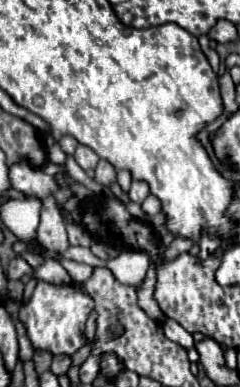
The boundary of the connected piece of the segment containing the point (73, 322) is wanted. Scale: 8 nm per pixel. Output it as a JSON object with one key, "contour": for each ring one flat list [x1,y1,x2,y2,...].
{"contour":[[39,280,39,284,33,290,31,300,21,302,17,300,19,306,19,320,25,326,27,338,31,340,35,350,47,350,51,354,65,354,73,356,79,348,87,344,85,338,85,322,93,310,93,300,83,294,77,286,57,286]]}

